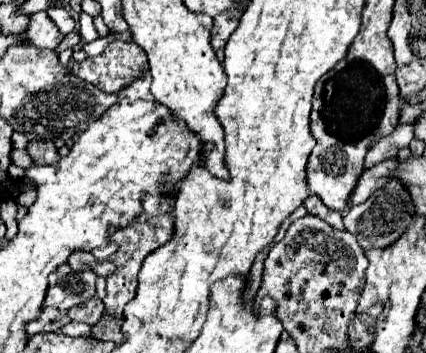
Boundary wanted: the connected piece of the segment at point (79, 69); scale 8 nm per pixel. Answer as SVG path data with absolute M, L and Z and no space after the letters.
M114 40L100 56L74 62L72 74L94 84L106 94L112 94L136 78L142 78L146 74L144 66L146 54L138 52L136 44Z

